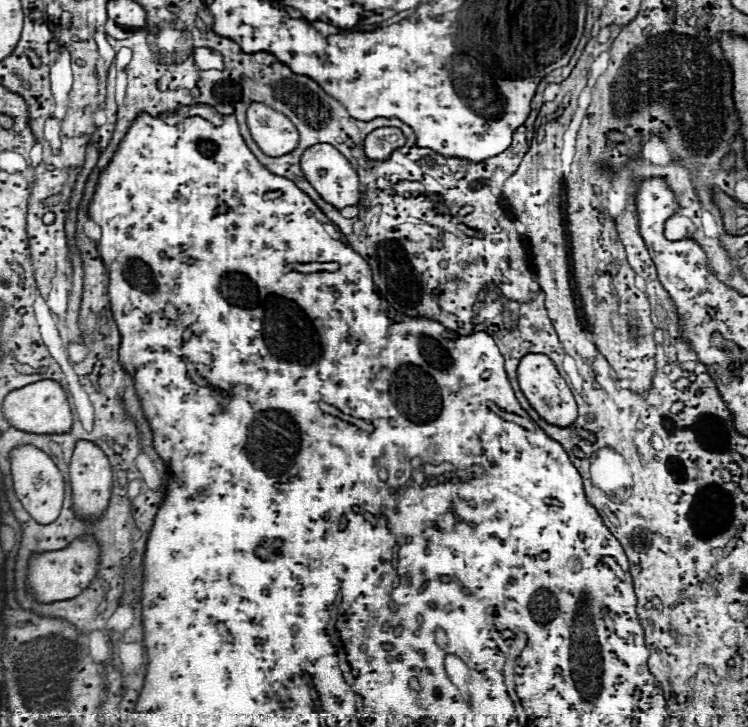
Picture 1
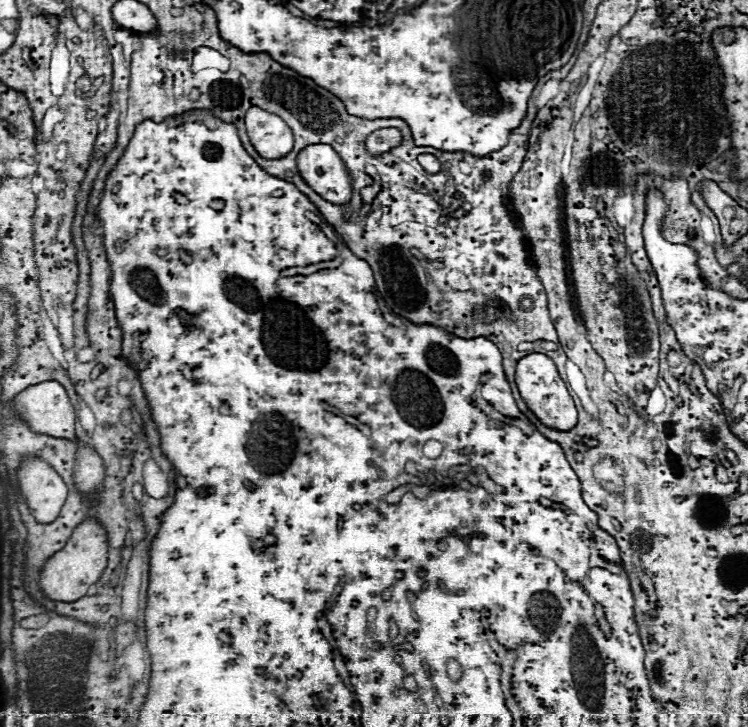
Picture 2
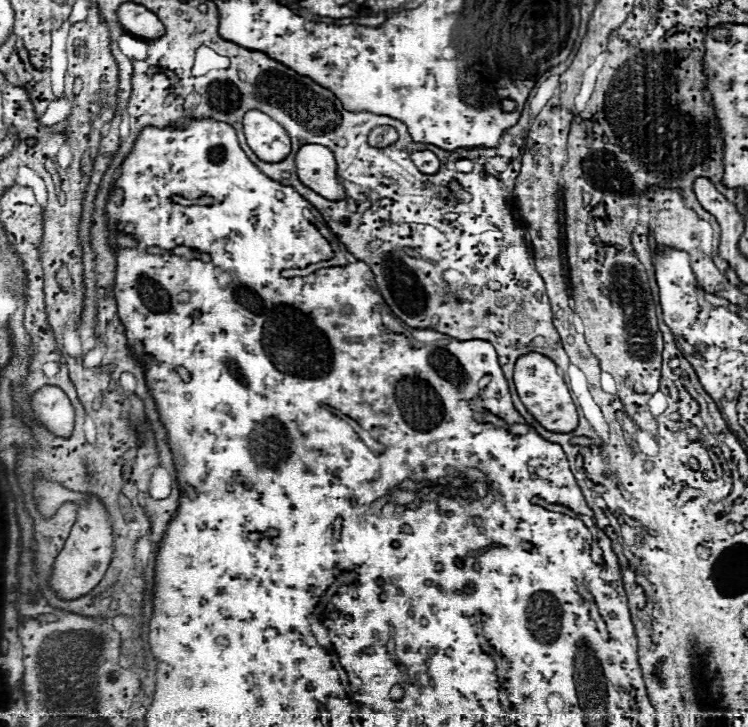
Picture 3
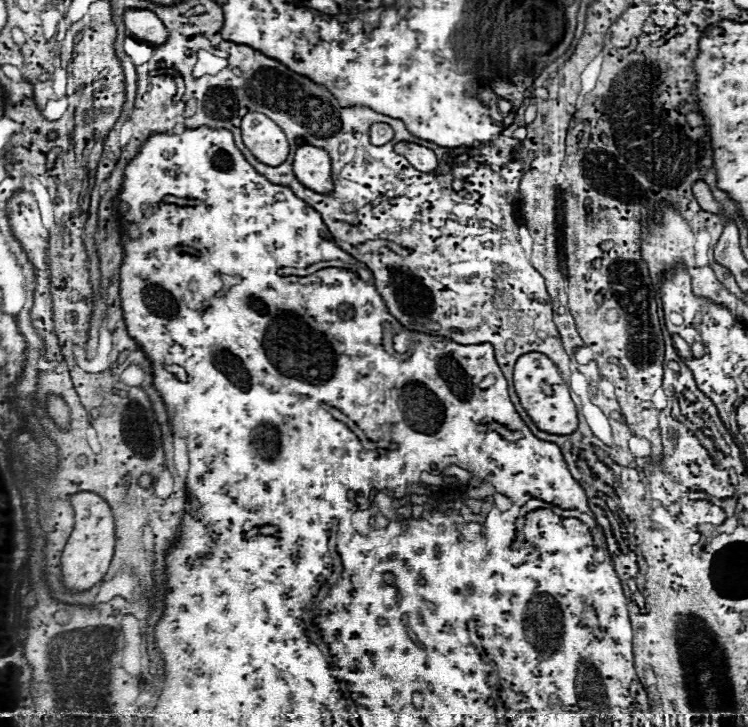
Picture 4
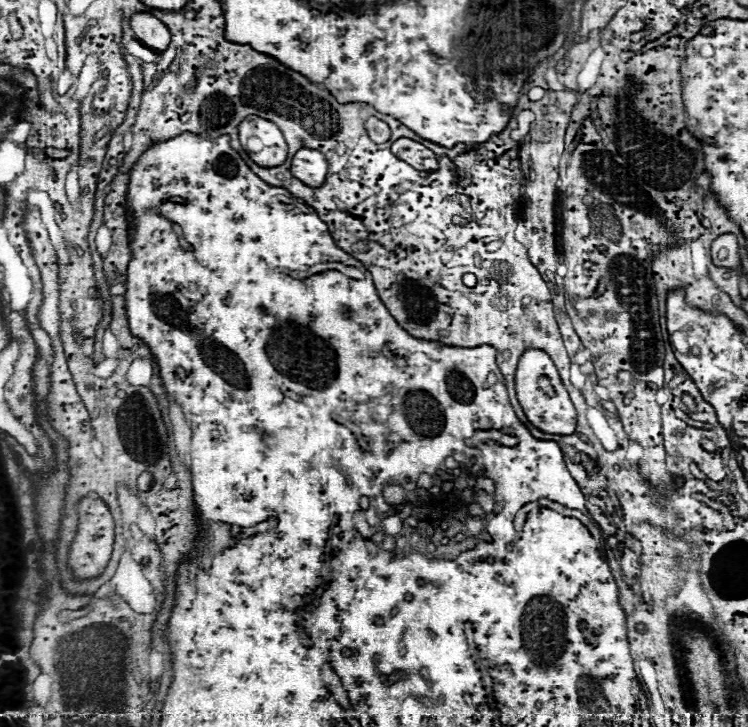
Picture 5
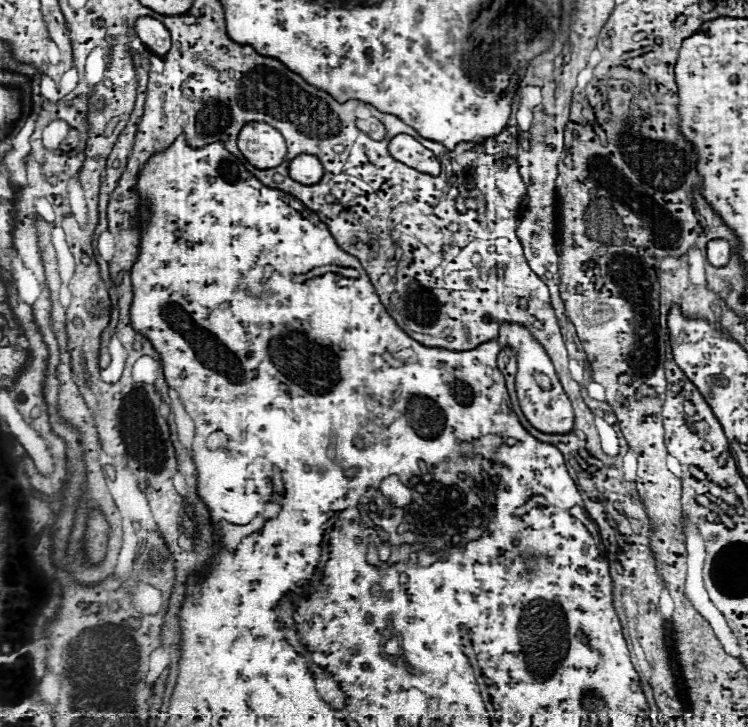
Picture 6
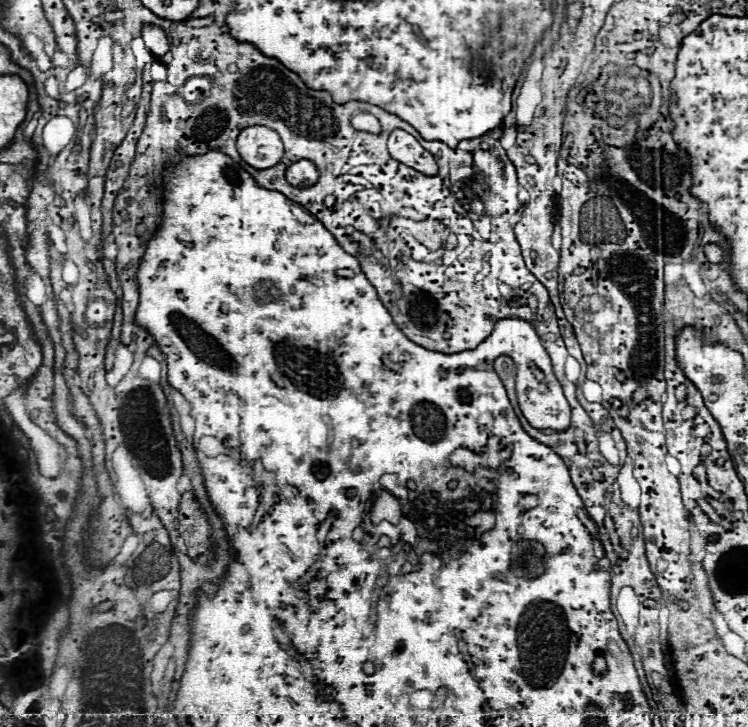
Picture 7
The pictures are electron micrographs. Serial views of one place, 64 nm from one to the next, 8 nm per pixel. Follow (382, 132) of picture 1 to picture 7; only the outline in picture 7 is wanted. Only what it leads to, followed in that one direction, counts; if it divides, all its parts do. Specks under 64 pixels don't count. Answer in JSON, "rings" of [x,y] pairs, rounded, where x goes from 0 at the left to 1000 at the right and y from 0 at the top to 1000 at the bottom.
{"rings":[[[479,157],[471,162],[471,173],[476,179],[484,179],[484,182],[495,182],[495,184],[508,184],[511,182],[511,173],[508,168],[503,165],[503,160],[497,157]]]}

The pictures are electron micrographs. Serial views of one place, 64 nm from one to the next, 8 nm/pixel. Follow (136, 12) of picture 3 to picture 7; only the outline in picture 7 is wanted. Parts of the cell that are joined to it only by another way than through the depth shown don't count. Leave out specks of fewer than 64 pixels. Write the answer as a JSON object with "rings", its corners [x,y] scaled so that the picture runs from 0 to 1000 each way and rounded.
{"rings":[[[193,33],[190,36],[190,55],[195,58],[198,69],[206,77],[219,77],[227,69],[227,58],[222,52],[222,44],[209,33]]]}

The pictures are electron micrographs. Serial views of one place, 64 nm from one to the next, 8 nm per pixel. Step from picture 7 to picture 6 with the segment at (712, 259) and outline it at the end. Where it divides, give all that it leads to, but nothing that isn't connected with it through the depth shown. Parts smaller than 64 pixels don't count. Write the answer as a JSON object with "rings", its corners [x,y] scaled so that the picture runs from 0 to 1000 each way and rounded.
{"rings":[[[957,327],[952,333],[947,333],[947,360],[952,366],[971,366],[976,360],[979,352],[979,338],[973,330],[968,327]]]}

